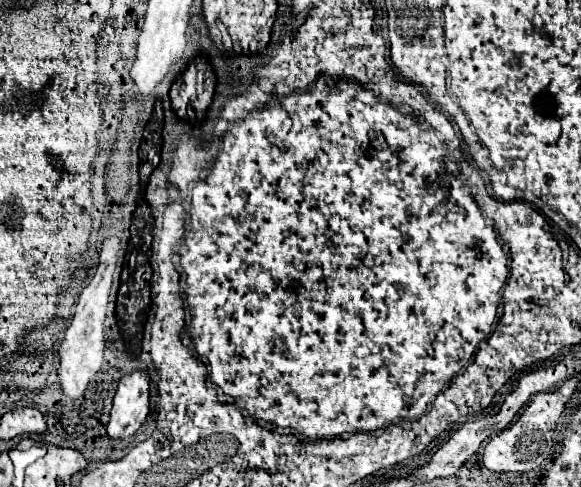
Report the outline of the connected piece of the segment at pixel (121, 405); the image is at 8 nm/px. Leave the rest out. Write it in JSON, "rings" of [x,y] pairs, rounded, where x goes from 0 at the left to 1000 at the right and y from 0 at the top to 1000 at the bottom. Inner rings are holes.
{"rings":[[[227,764],[203,789],[189,867],[182,875],[189,903],[217,903],[238,887],[255,854],[258,834],[255,764]]]}

